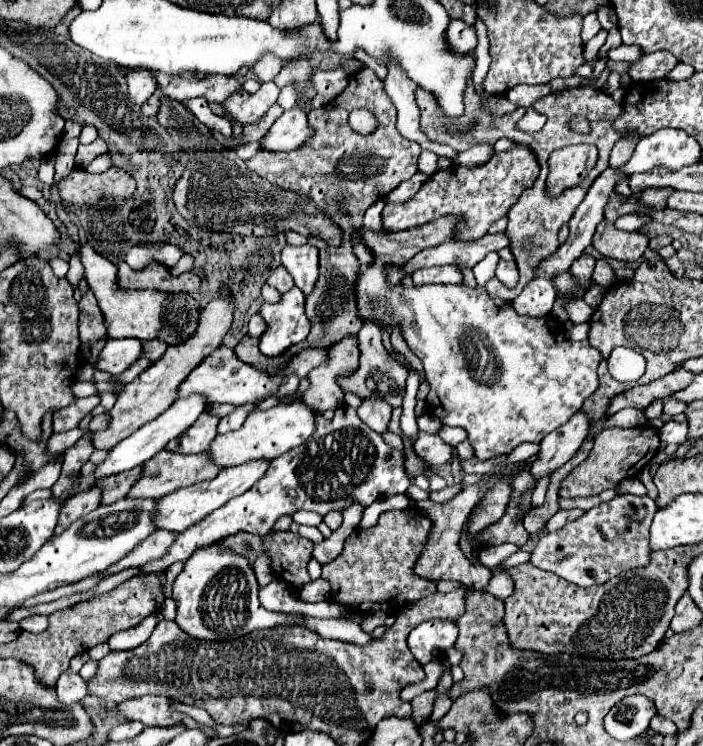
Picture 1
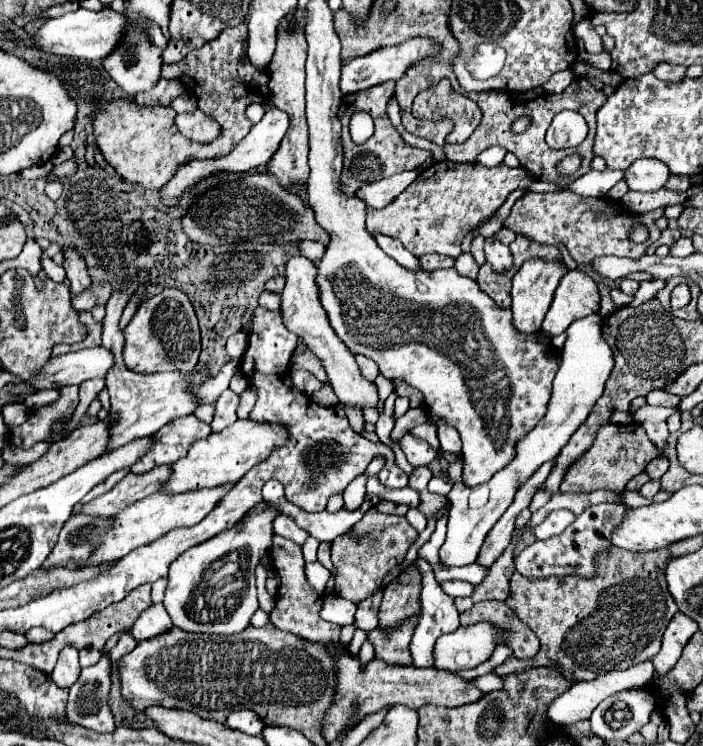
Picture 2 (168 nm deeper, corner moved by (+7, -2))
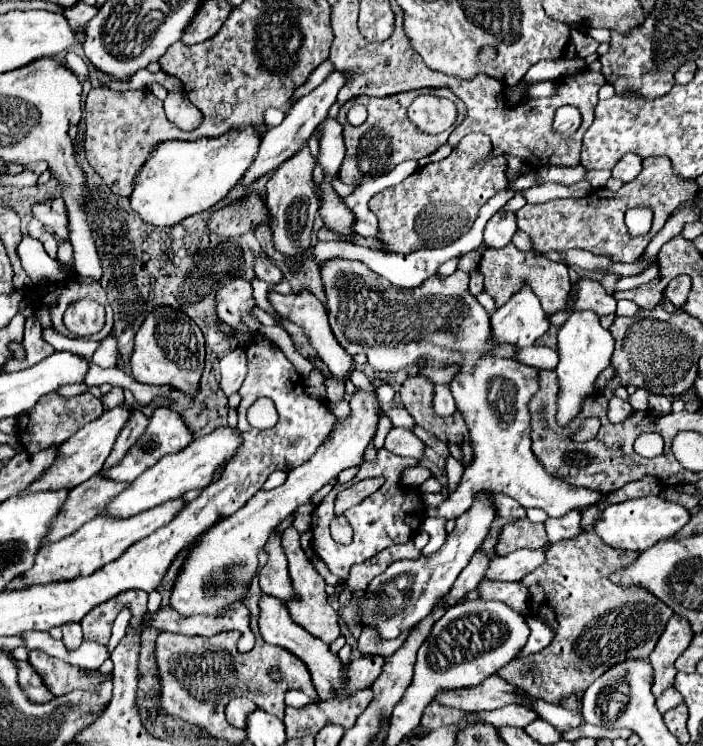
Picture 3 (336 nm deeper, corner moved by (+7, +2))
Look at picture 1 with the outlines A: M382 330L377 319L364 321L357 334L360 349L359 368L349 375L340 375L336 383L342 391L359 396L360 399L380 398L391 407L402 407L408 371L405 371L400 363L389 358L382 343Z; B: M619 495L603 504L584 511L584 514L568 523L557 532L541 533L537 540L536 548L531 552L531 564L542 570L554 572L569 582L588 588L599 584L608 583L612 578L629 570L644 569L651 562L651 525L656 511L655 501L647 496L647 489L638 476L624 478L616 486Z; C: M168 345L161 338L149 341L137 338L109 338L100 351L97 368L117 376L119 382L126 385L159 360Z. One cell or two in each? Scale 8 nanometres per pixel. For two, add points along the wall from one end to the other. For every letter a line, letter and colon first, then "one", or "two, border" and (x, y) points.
A: one
B: two, border (619, 494), (633, 493), (635, 495), (646, 495)
C: two, border (143, 341), (142, 355), (117, 377)

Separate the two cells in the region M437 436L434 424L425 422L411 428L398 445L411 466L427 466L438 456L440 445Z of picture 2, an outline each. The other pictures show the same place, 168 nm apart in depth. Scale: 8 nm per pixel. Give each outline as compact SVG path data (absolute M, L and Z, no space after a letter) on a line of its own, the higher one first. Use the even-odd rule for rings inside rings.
M425 422L425 424L419 424L418 426L411 428L408 434L417 438L422 438L422 440L427 441L427 443L437 451L440 449L437 430L434 427L434 424L428 422Z
M408 433L399 440L398 445L413 467L427 466L438 456L438 451L433 449L427 441Z

